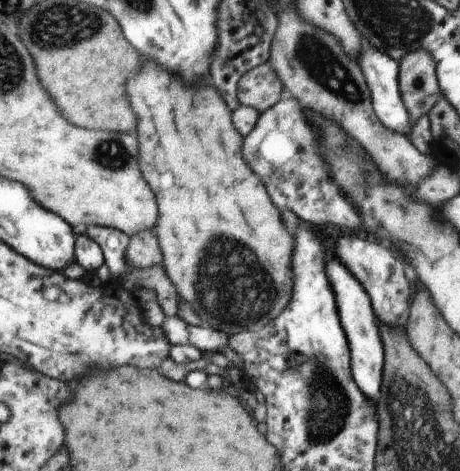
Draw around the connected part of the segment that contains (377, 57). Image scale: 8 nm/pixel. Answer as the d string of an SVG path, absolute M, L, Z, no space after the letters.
M363 50L359 56L359 68L365 76L365 82L369 86L369 98L371 98L371 106L373 106L373 114L377 116L377 120L391 132L401 134L401 136L409 136L411 124L409 124L409 116L407 108L403 104L403 97L400 95L399 88L399 66L391 58L388 58L384 52L377 50Z

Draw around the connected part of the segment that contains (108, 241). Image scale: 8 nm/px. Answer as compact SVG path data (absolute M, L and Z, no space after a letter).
M87 225L80 228L84 236L95 242L103 252L104 264L109 269L111 277L121 281L127 273L128 264L124 258L129 237L119 230L98 225Z

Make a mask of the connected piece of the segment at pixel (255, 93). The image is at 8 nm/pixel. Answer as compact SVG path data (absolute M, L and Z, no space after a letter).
M269 62L245 72L237 82L239 104L253 106L257 112L263 113L269 106L272 108L279 100L279 96L281 96L281 82L277 80Z

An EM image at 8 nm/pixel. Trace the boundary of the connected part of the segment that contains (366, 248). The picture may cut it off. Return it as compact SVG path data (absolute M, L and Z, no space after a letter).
M339 236L333 244L333 254L337 254L337 259L353 274L368 298L371 298L372 310L377 310L377 318L381 318L381 323L395 324L399 318L407 316L411 290L403 276L403 264L387 248L379 246L377 242L367 242L365 238Z

